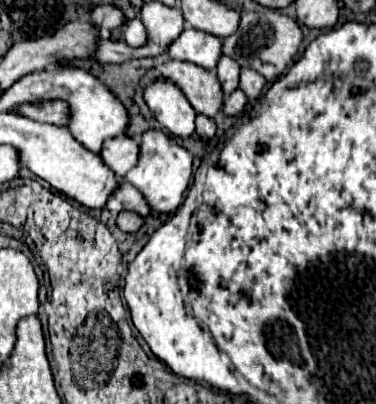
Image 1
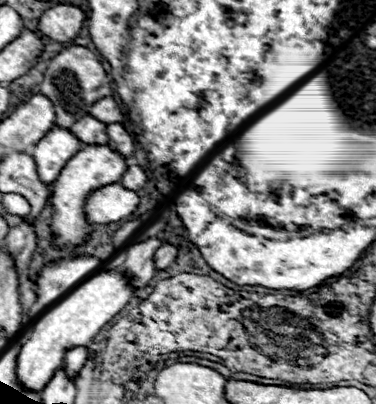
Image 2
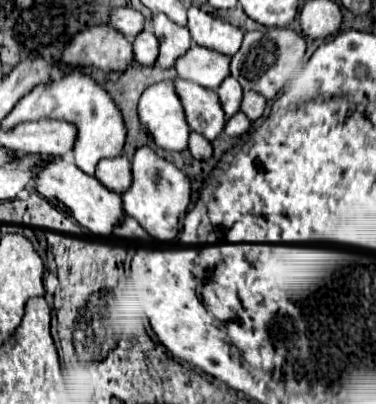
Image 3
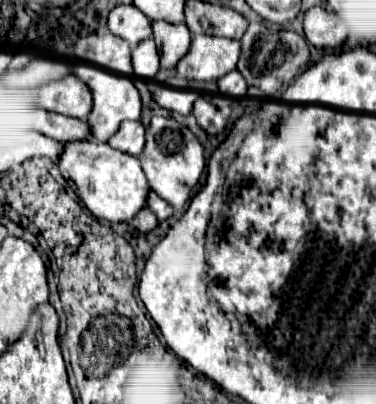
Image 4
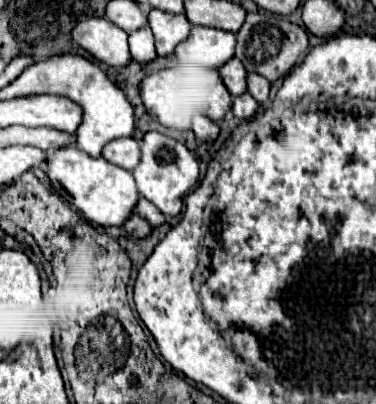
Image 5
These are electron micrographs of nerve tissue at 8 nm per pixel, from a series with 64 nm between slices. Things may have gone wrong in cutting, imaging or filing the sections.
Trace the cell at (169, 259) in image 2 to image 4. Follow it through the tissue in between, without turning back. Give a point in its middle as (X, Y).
(144, 222)

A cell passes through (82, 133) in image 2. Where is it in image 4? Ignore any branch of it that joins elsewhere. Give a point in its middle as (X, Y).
(233, 86)

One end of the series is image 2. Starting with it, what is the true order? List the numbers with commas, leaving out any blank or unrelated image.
2, 1, 3, 5, 4

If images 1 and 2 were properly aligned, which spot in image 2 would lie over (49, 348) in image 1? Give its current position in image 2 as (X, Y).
(263, 376)

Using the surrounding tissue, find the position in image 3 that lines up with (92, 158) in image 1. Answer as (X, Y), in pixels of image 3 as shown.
(84, 180)

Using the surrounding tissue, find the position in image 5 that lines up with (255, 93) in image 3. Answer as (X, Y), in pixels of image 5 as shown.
(256, 73)

